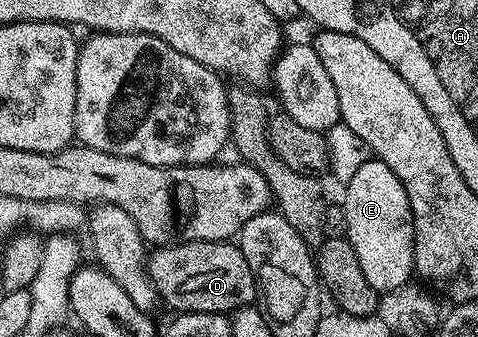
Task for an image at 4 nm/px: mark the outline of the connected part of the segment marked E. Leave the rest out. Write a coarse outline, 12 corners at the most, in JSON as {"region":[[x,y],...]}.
{"region":[[370,158],[344,185],[345,236],[379,294],[410,283],[413,211]]}

